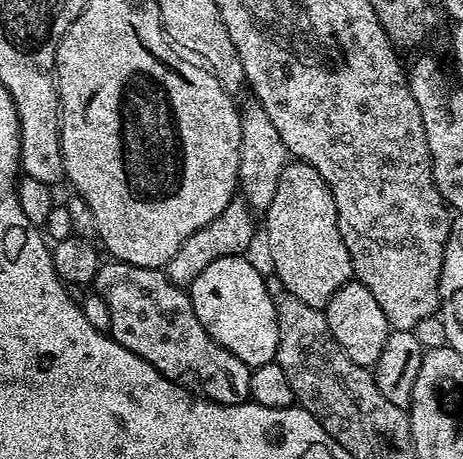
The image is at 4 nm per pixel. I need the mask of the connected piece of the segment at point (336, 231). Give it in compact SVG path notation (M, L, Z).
M303 159L293 160L285 165L278 179L278 191L274 191L274 199L263 214L268 224L268 249L272 252L272 265L275 276L280 278L284 287L294 295L298 295L310 307L323 310L328 300L353 278L350 251L340 234L340 220L336 214L334 195L330 187L322 179L315 166Z

